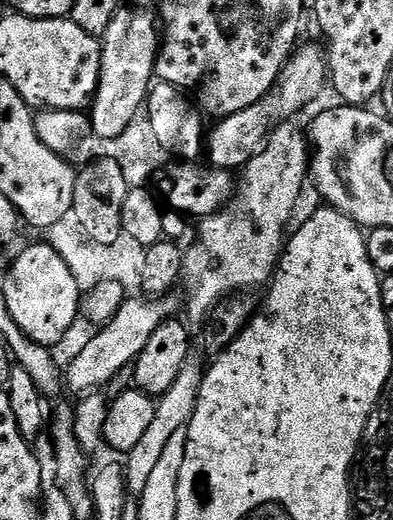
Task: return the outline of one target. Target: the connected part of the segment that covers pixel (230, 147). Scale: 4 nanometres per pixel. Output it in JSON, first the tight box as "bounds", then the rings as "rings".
{"bounds":[206,47,328,170],"rings":[[[301,47],[289,59],[280,74],[278,87],[269,92],[263,100],[246,110],[238,110],[238,114],[226,116],[211,125],[206,136],[206,160],[214,168],[225,170],[240,170],[245,164],[255,158],[257,152],[264,147],[272,128],[280,124],[284,116],[296,116],[307,104],[312,104],[320,95],[326,92],[326,77],[328,76],[328,61],[325,53],[316,48]]]}

